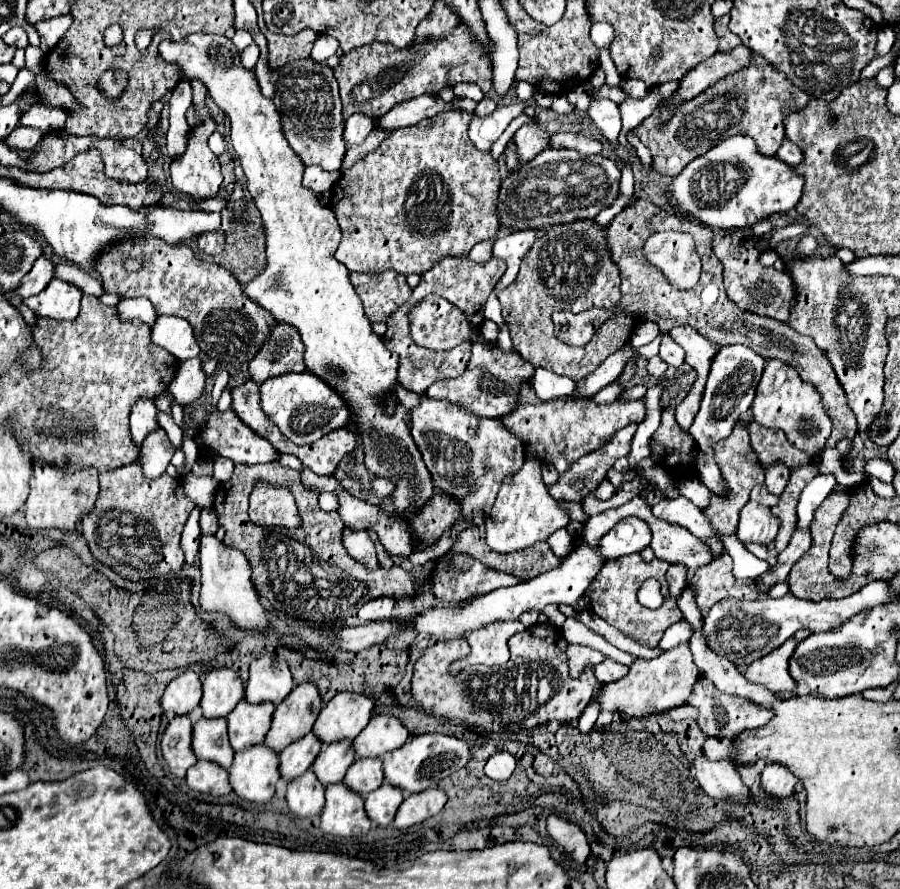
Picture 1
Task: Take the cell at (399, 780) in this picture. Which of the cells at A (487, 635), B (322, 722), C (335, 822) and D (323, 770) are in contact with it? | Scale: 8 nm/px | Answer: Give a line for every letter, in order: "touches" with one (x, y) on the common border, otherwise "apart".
A: apart
B: apart
C: apart
D: apart

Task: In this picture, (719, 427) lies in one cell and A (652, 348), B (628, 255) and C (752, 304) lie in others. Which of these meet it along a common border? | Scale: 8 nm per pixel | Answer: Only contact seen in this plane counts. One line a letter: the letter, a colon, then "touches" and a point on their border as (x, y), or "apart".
A: apart
B: touches (745, 346)
C: apart

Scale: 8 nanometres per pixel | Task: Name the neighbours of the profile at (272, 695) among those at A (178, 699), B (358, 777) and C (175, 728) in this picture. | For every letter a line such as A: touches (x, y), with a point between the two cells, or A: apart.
A: apart
B: apart
C: apart

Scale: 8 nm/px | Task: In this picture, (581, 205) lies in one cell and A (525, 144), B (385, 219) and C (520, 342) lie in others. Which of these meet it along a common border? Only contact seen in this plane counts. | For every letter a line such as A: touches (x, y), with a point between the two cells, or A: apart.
A: touches (535, 156)
B: touches (495, 206)
C: touches (570, 222)

